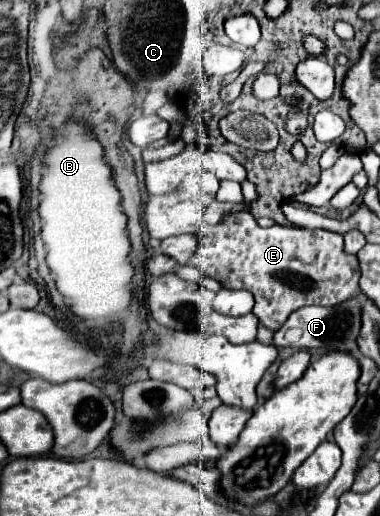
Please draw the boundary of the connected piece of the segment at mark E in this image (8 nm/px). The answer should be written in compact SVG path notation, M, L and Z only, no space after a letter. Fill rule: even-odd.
M249 212L225 214L221 224L203 226L199 230L199 246L191 256L191 266L199 268L203 276L217 280L227 290L249 290L255 298L253 314L271 330L279 330L287 316L303 306L335 306L347 298L361 294L359 288L359 260L353 254L343 252L343 236L327 230L305 230L305 228L285 228L271 226L261 228Z

